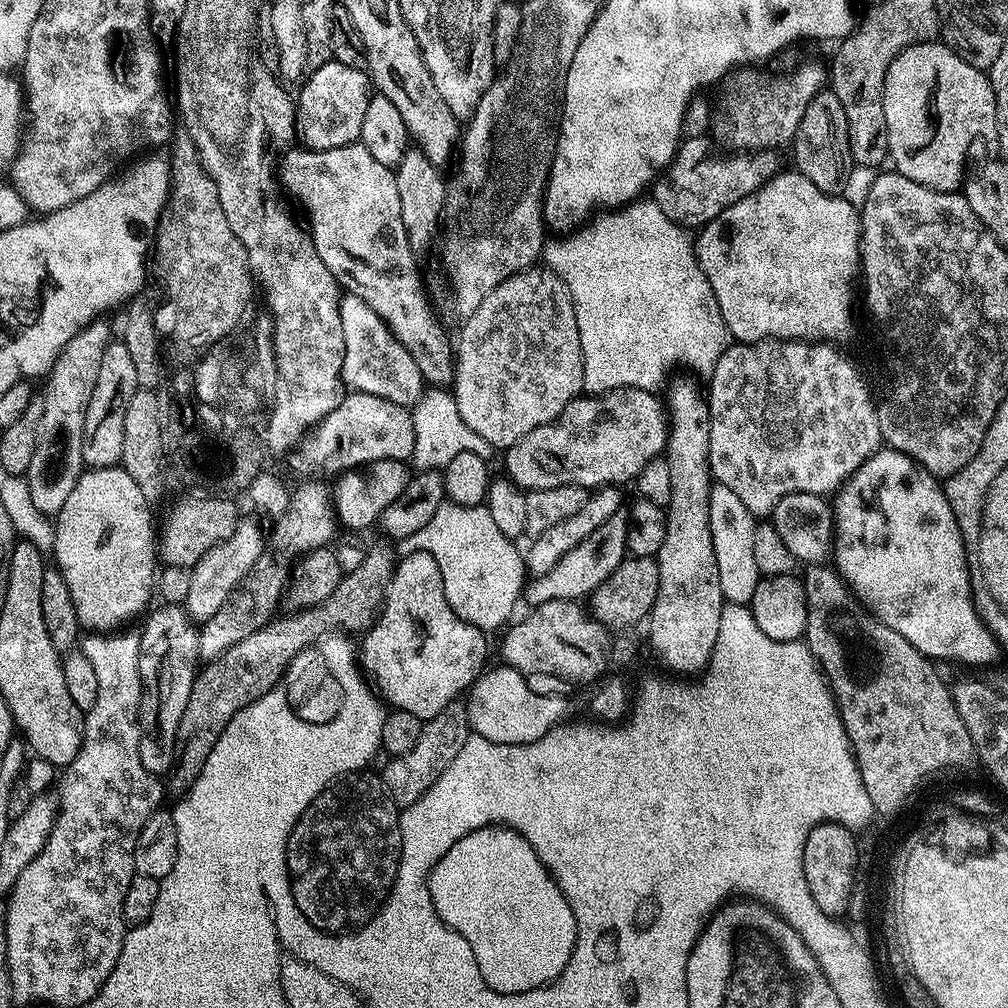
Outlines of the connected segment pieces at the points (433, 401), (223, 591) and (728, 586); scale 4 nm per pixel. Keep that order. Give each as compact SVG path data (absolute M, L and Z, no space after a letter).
M440 386L425 389L423 395L411 407L412 421L414 422L415 448L412 451L412 462L421 471L441 471L450 464L455 455L472 453L489 459L494 449L484 438L475 434L462 421L458 413L455 395Z
M241 519L236 528L218 546L214 546L196 565L191 568L190 590L182 605L192 622L209 620L228 600L228 595L248 575L257 560L261 559L262 551L266 548L266 536L260 533L260 528L252 520Z
M713 483L710 490L710 534L714 538L714 558L718 558L718 582L722 582L722 594L729 604L751 605L754 590L762 579L754 559L754 530L757 517L746 510L746 505L728 487Z

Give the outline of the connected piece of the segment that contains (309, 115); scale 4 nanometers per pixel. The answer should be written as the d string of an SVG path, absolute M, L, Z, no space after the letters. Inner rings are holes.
M331 58L325 60L325 64L318 65L305 82L296 104L295 131L304 139L303 147L313 152L357 143L362 134L368 100L374 95L374 85L365 69L342 66L342 62Z

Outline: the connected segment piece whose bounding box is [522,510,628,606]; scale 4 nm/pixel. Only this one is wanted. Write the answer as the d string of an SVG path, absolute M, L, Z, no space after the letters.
M621 510L616 512L594 534L582 538L574 550L562 554L562 558L550 570L533 575L527 581L526 587L522 593L525 601L529 600L529 605L535 606L542 602L554 602L555 600L574 600L577 602L591 597L595 588L602 586L614 570L626 558L628 552L628 514Z

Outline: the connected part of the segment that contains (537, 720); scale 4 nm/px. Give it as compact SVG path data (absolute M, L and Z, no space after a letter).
M489 667L482 672L466 693L469 729L475 735L499 744L527 744L529 740L542 738L542 734L556 727L561 719L561 697L538 694L530 690L526 678L522 678L518 670L499 667Z

